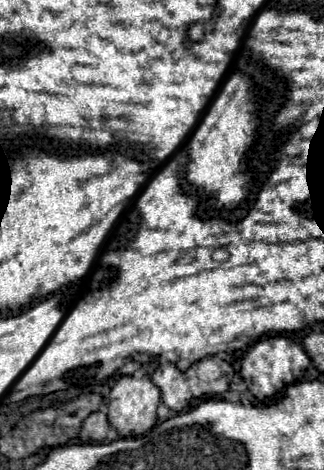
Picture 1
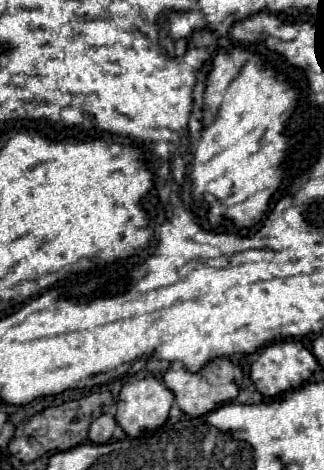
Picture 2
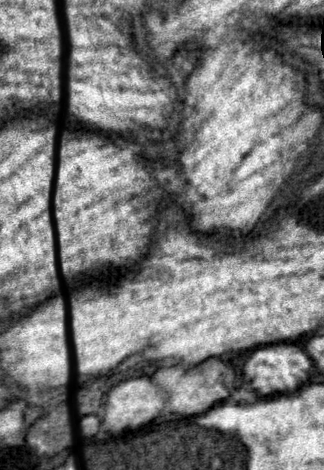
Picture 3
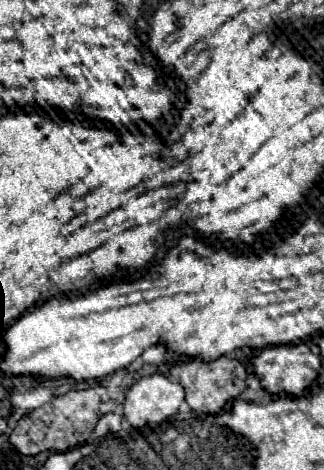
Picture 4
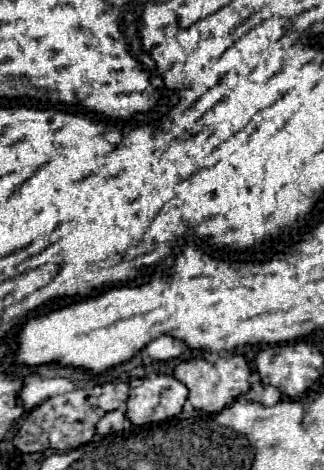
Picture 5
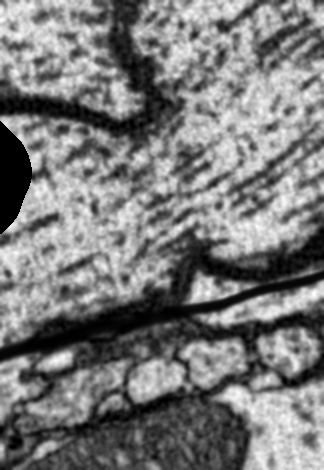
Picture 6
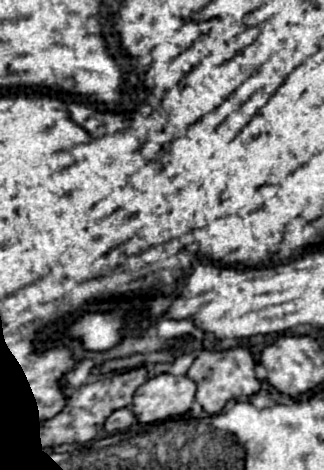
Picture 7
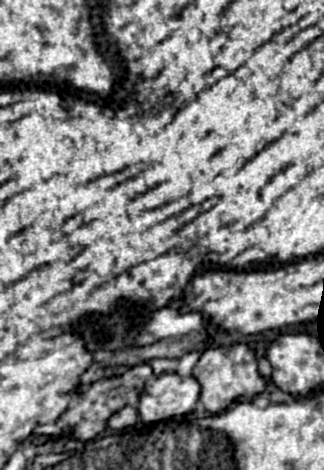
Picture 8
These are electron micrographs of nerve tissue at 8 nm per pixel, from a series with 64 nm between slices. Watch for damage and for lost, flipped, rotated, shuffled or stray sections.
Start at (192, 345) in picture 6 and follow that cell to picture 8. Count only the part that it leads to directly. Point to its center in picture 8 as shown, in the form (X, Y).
(228, 373)

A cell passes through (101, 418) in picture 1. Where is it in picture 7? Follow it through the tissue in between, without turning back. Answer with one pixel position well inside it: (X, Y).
(122, 420)

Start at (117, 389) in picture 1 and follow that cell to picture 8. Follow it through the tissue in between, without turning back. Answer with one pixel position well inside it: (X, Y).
(173, 395)

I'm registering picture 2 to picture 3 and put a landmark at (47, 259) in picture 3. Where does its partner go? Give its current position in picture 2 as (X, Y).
(35, 260)

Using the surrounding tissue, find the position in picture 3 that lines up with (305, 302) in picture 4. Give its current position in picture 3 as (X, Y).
(295, 303)

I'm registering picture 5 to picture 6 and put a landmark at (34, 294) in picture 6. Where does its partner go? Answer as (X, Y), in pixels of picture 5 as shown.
(31, 279)

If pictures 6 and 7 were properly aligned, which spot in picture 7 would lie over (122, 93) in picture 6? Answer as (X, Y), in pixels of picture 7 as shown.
(120, 85)

